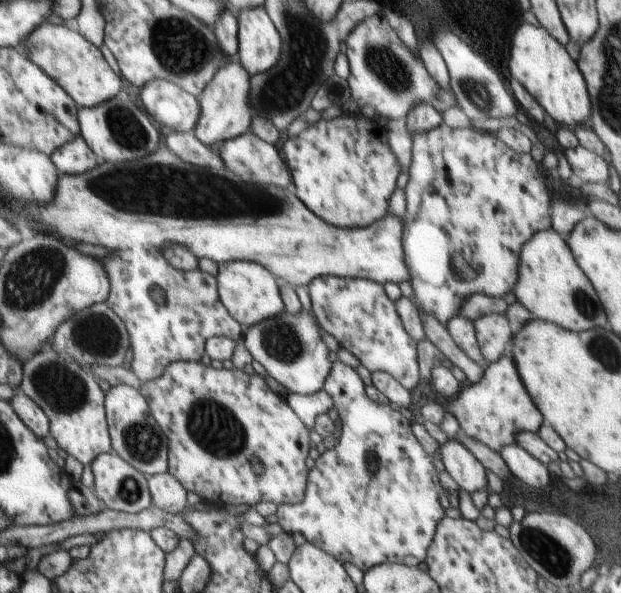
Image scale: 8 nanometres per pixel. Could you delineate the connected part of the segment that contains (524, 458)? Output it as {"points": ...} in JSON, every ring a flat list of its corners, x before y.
{"points":[[517,444,504,446,499,454,503,457,512,474,521,482,535,488,543,488,549,484,551,476,547,472,547,468,543,466,543,462]]}

